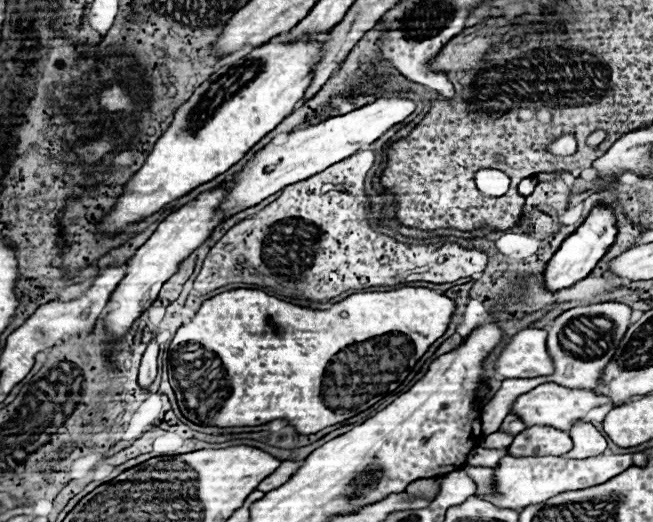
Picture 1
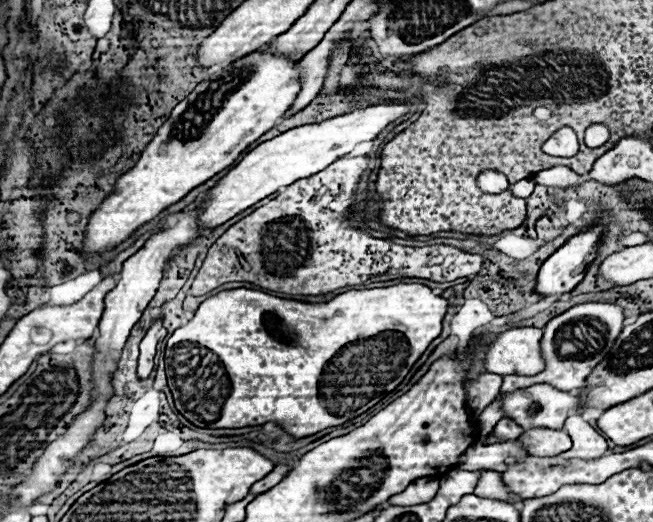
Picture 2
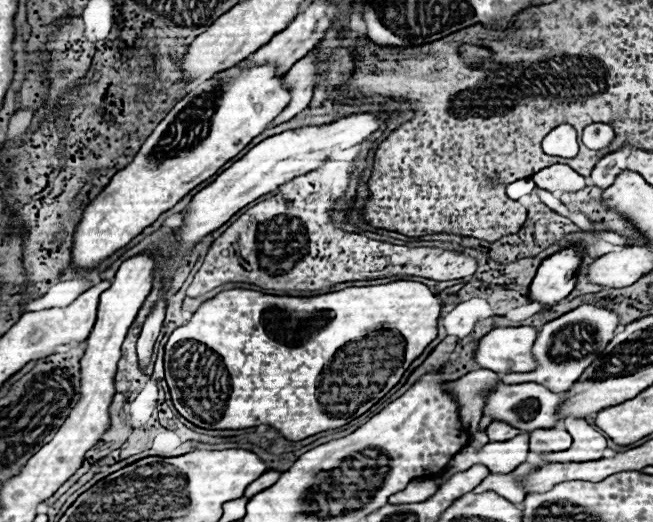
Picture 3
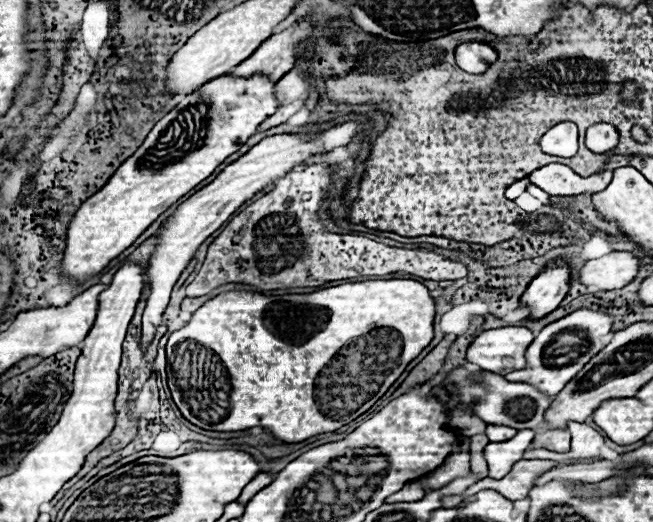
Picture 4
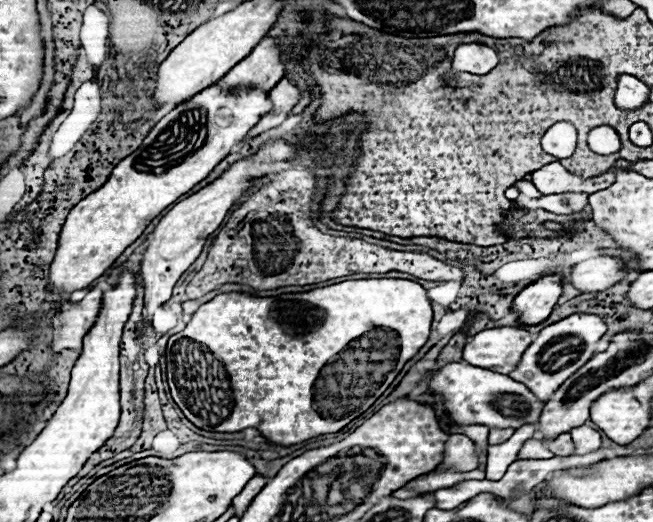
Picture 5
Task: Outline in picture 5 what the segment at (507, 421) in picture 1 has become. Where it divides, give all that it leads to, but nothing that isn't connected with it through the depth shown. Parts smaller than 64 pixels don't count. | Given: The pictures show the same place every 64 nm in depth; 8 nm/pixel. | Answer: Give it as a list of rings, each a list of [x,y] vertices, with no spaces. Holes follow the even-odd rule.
[[[490,428],[488,442],[490,442],[490,444],[500,444],[500,442],[506,442],[512,434],[514,434],[512,428]]]

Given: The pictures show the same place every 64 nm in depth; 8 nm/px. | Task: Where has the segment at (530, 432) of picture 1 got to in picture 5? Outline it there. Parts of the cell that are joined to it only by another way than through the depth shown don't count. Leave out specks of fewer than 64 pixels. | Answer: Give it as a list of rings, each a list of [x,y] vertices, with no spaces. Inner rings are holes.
[[[568,432],[564,434],[558,434],[556,438],[546,438],[542,440],[546,444],[548,450],[552,450],[556,456],[570,456],[574,454],[574,444],[572,444],[572,438]]]

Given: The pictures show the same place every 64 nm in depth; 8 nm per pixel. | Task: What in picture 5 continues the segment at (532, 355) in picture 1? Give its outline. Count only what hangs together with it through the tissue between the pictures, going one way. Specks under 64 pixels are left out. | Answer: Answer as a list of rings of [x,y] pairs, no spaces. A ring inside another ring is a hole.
[[[488,328],[468,338],[468,344],[464,346],[464,360],[478,368],[510,374],[530,344],[532,334],[524,328]]]

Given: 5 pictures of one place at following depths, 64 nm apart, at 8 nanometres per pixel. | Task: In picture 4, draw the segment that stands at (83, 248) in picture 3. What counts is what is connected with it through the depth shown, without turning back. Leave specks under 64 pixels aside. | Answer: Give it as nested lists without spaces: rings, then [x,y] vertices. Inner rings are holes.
[[[224,74],[188,94],[150,130],[144,144],[116,170],[108,184],[78,208],[68,228],[62,274],[72,276],[74,282],[84,282],[102,272],[162,212],[206,180],[230,154],[238,152],[278,106],[276,84],[264,74],[250,78]]]

